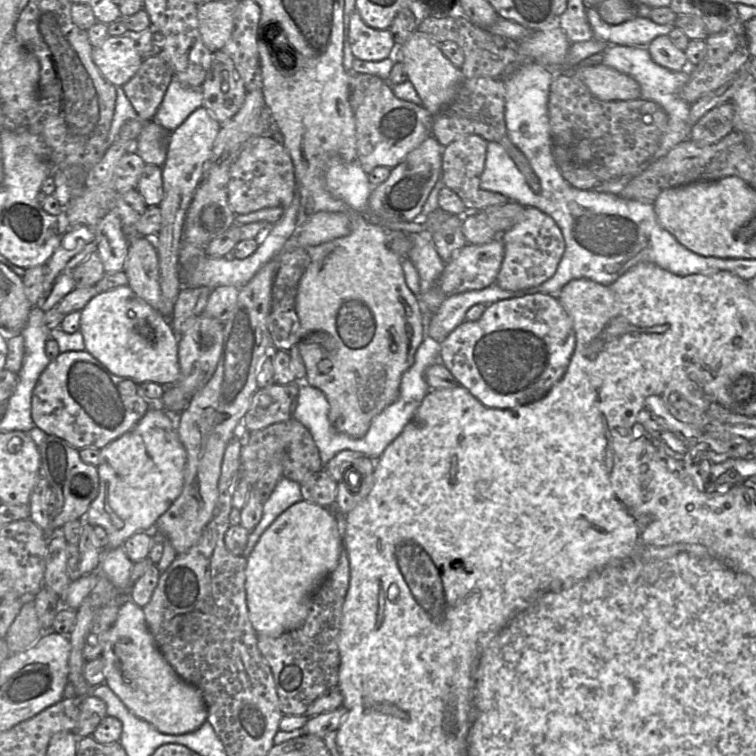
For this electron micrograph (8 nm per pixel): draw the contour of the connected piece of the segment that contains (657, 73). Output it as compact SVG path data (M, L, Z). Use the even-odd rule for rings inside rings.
M610 45L603 51L603 54L602 64L634 78L641 88L640 98L658 103L667 113L667 128L659 147L651 157L651 163L665 156L680 142L686 141L690 138L693 127L690 122L691 104L682 98L682 89L689 81L694 65L689 65L688 68L682 71L670 70L657 64L652 59L647 46Z

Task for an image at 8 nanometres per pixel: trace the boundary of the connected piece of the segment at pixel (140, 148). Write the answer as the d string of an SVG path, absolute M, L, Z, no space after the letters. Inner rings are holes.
M154 120L145 122L137 139L137 153L146 164L164 165L171 132Z

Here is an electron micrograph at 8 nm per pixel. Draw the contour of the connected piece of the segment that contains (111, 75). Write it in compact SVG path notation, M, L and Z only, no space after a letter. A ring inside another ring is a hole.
M132 34L109 36L104 43L93 50L93 60L100 72L115 86L123 86L140 68L143 58L136 48L136 40Z

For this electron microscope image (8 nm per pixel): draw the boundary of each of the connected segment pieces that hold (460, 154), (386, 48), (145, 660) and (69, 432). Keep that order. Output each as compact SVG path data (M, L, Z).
M468 135L454 140L442 149L441 181L454 191L464 203L468 212L481 211L487 207L509 202L502 194L480 188L480 177L484 170L487 141L478 135Z
M356 10L349 19L349 43L353 56L363 61L381 61L394 56L397 47L390 29L371 28Z
M129 600L125 602L117 619L105 634L101 654L104 659L105 682L123 704L138 718L145 720L164 734L179 735L197 730L208 718L207 707L201 692L181 679L159 650L146 624L143 608Z
M86 350L67 351L50 360L32 392L31 418L47 435L57 436L76 449L101 449L131 430L156 403L148 401L140 386L112 374Z

